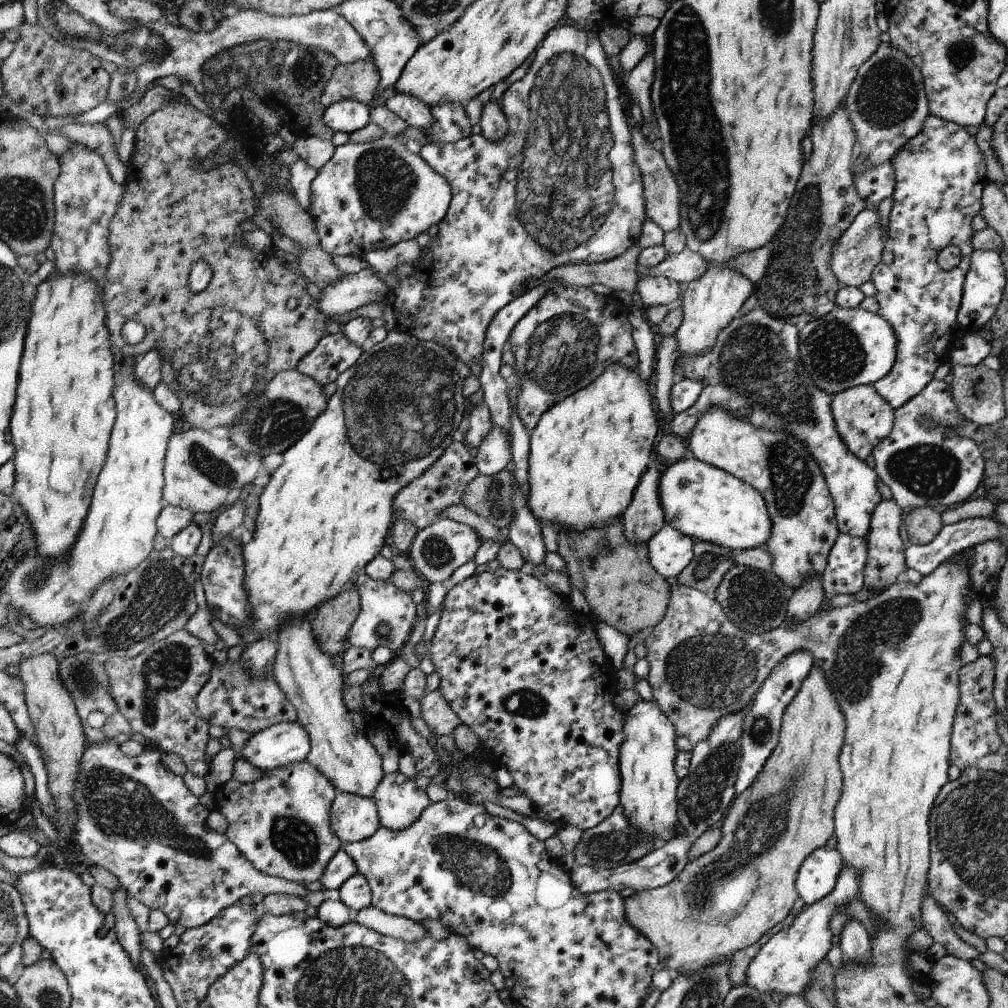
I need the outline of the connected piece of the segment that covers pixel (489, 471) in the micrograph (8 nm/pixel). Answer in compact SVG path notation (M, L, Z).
M493 426L490 434L480 443L475 457L480 475L496 475L512 465L509 436L500 427Z

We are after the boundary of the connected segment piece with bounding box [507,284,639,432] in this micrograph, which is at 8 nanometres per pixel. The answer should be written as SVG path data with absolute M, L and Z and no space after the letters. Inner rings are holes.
M554 284L543 297L516 323L508 337L508 348L513 352L515 366L521 377L516 410L522 424L530 432L546 412L556 403L587 387L603 374L610 365L626 365L636 369L639 356L630 334L629 305L617 296L595 293L590 287Z

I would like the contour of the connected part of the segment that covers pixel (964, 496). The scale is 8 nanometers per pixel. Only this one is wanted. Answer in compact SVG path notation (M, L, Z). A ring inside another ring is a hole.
M932 379L914 399L895 409L895 424L891 434L876 446L874 452L875 471L880 480L890 488L893 499L907 511L922 507L954 507L966 502L978 488L985 471L983 451L972 439L959 437L953 430L960 421L966 421L959 413L949 385Z

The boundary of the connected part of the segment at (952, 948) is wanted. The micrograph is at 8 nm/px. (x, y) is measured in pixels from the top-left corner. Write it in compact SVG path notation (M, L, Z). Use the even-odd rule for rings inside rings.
M929 892L928 898L923 902L924 913L924 929L928 931L928 934L932 936L934 942L940 942L947 950L948 955L955 956L956 958L972 962L975 958L978 958L979 953L977 949L966 942L962 941L954 932L954 922L947 912L942 908L932 897Z

